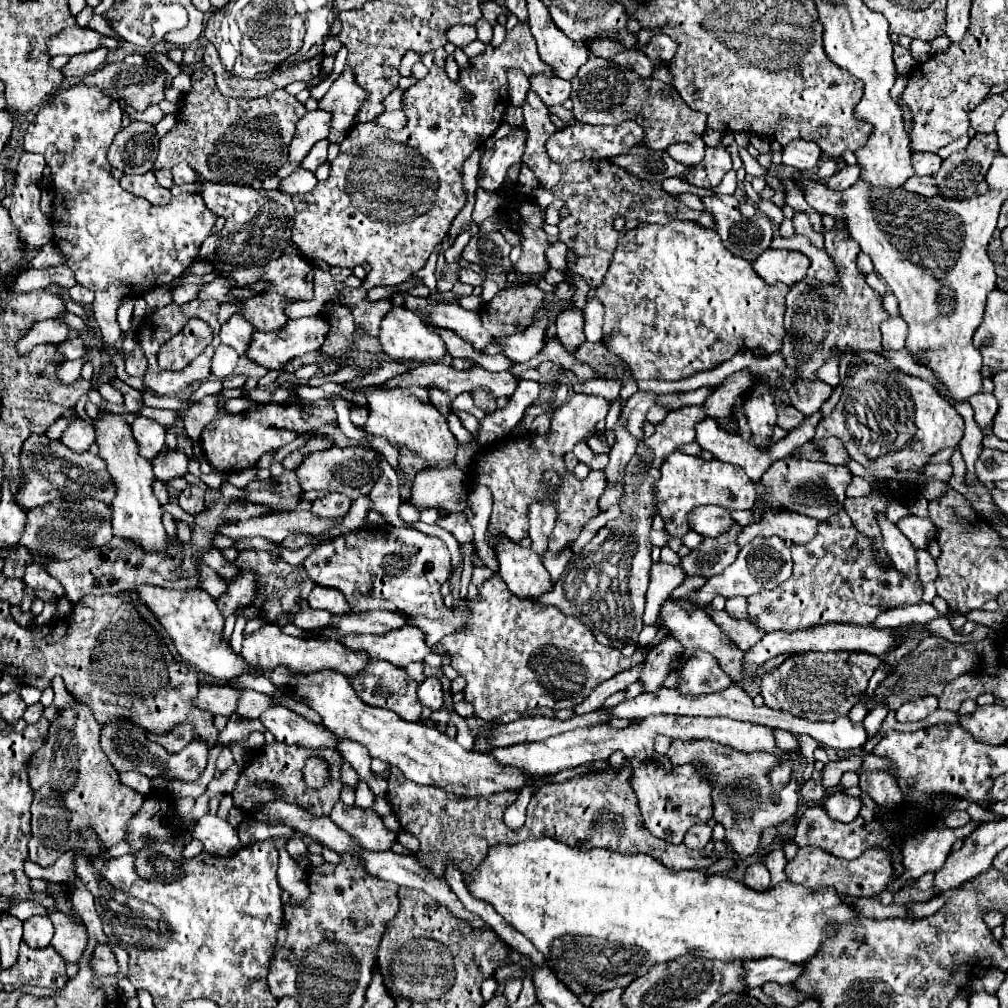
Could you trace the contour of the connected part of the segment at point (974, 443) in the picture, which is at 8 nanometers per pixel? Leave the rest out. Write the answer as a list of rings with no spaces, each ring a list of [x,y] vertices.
[[[954,404],[954,406],[960,412],[960,416],[964,418],[964,438],[960,440],[960,452],[966,462],[966,468],[968,468],[966,480],[974,482],[974,480],[978,480],[974,474],[974,462],[978,460],[978,456],[982,452],[982,432],[974,420],[974,412],[972,412],[970,404]]]

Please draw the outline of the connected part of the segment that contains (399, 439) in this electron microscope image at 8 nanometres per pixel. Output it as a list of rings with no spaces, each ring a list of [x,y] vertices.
[[[374,386],[372,390],[364,392],[368,402],[368,420],[362,426],[364,432],[382,436],[390,444],[408,446],[410,450],[418,452],[422,460],[426,460],[432,468],[452,468],[454,466],[454,454],[458,448],[458,442],[454,434],[448,430],[448,424],[440,410],[428,402],[428,390],[426,388],[382,388]]]

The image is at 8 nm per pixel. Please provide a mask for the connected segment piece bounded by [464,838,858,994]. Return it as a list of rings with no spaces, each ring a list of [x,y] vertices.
[[[540,838],[540,840],[526,840],[526,842],[518,842],[518,844],[498,844],[496,848],[490,848],[486,858],[482,860],[482,864],[464,880],[468,892],[478,898],[484,900],[488,904],[494,906],[494,910],[518,932],[522,932],[542,954],[546,964],[550,964],[550,968],[558,974],[558,978],[574,992],[574,994],[582,994],[582,992],[592,992],[592,994],[600,994],[612,988],[626,988],[634,978],[646,974],[650,970],[650,966],[660,964],[660,962],[670,962],[674,958],[692,954],[698,958],[708,958],[708,960],[758,960],[764,956],[776,956],[782,958],[790,964],[806,964],[810,962],[818,948],[822,946],[822,942],[830,936],[834,936],[834,928],[832,922],[836,920],[838,924],[842,924],[844,920],[856,920],[858,914],[844,904],[838,898],[838,892],[834,892],[834,888],[822,888],[816,892],[810,892],[808,888],[802,888],[800,884],[790,884],[790,880],[778,884],[776,888],[770,888],[766,892],[754,892],[750,888],[746,888],[744,884],[728,878],[728,876],[710,876],[706,880],[706,876],[700,870],[668,870],[662,868],[662,864],[658,864],[658,860],[646,856],[646,854],[634,854],[634,856],[624,856],[618,852],[610,852],[610,850],[602,850],[602,848],[594,848],[594,850],[586,850],[586,848],[572,848],[566,846],[554,838]]]

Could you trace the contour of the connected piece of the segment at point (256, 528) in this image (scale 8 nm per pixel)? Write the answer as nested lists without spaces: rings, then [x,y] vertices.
[[[290,512],[290,514],[266,514],[260,518],[250,518],[238,524],[224,524],[220,534],[230,538],[266,538],[270,542],[282,542],[290,534],[312,534],[318,536],[320,532],[334,526],[338,520],[318,520],[318,516],[310,516],[306,512]]]

